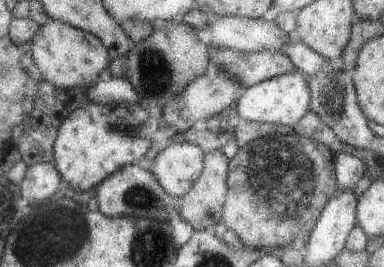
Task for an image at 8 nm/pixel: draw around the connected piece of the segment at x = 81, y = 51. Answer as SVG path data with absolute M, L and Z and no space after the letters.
M51 18L33 36L31 50L42 80L63 90L94 85L111 62L109 51L94 34Z

